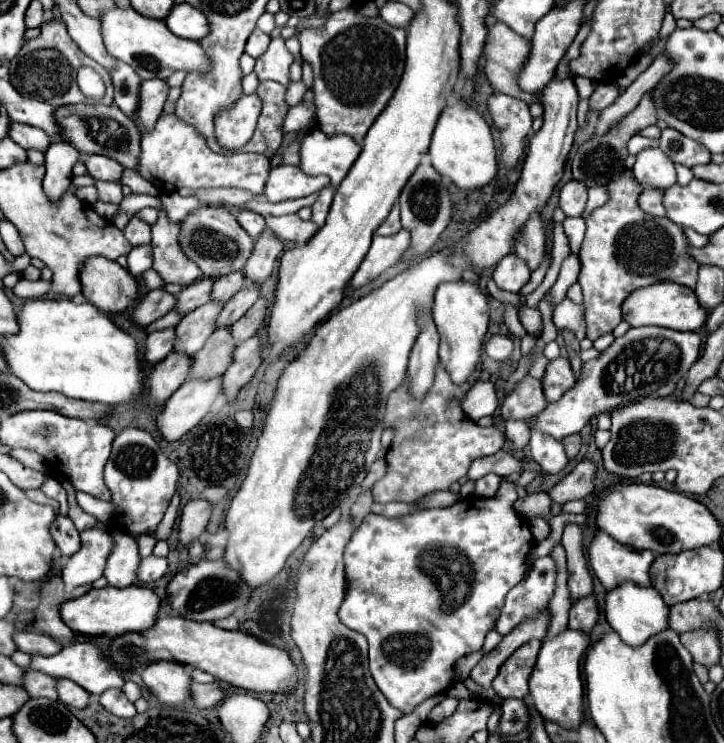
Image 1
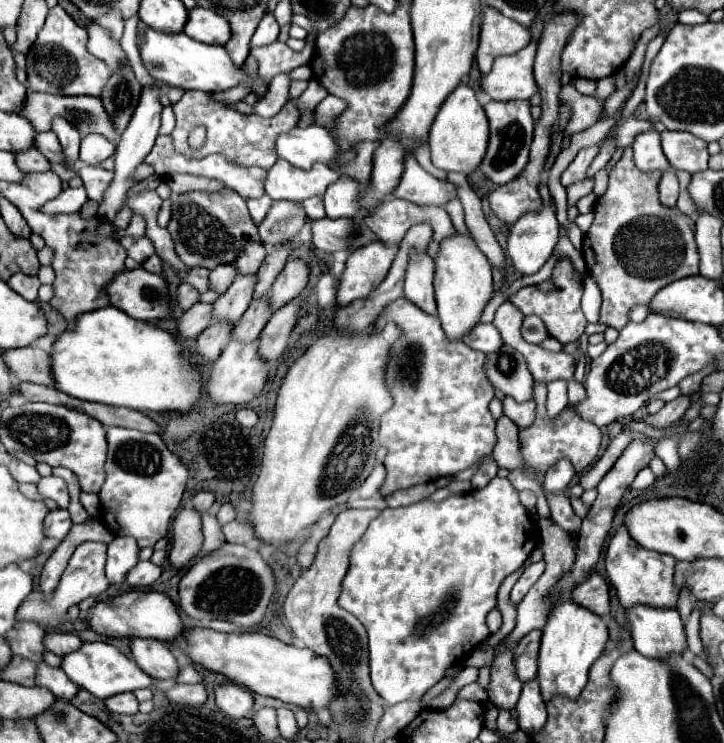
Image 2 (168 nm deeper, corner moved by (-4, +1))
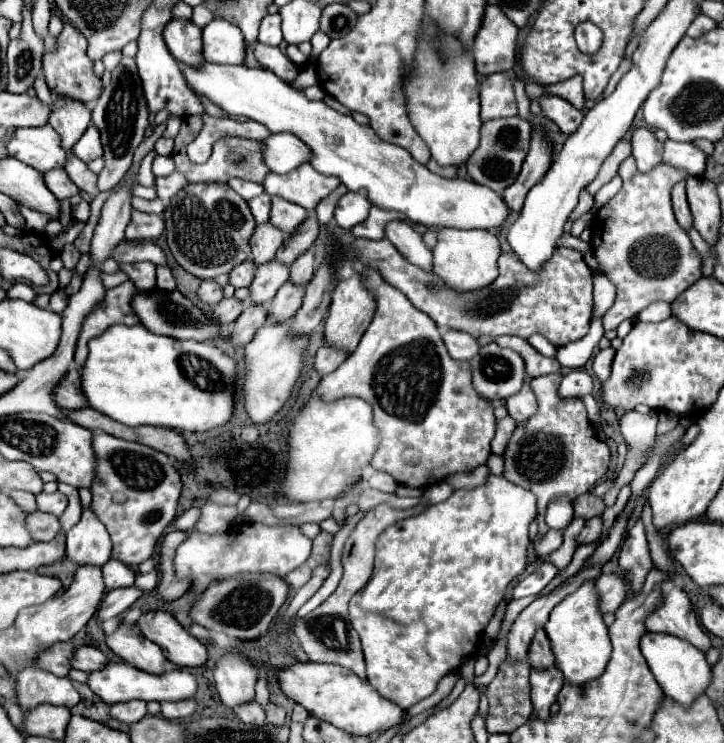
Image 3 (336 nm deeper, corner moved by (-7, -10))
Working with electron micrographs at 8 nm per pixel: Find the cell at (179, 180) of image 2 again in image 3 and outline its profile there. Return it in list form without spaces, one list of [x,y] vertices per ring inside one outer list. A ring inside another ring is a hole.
[[[174,171],[168,177],[158,177],[156,179],[156,193],[158,193],[158,197],[162,201],[168,201],[168,199],[172,199],[186,185],[188,185],[188,179],[182,173]]]

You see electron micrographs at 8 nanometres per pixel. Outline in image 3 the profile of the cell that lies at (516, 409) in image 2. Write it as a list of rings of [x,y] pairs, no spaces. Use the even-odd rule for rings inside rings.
[[[528,383],[522,387],[518,395],[512,395],[510,399],[506,399],[506,409],[508,409],[508,415],[516,419],[516,423],[526,423],[526,419],[536,415],[538,403]]]

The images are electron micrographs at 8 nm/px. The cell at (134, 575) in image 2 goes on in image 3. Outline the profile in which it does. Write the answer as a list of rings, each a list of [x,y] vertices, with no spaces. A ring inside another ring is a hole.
[[[136,585],[132,587],[122,587],[122,589],[112,589],[106,593],[100,609],[98,609],[98,615],[102,621],[106,619],[112,619],[116,615],[120,615],[122,611],[126,611],[136,599],[140,599],[146,591],[138,589]]]

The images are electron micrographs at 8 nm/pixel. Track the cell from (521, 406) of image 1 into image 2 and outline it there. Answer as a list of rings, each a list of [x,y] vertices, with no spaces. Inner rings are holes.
[[[503,344],[497,352],[487,354],[485,372],[495,388],[513,396],[517,402],[533,398],[533,376],[525,358],[515,348]]]

